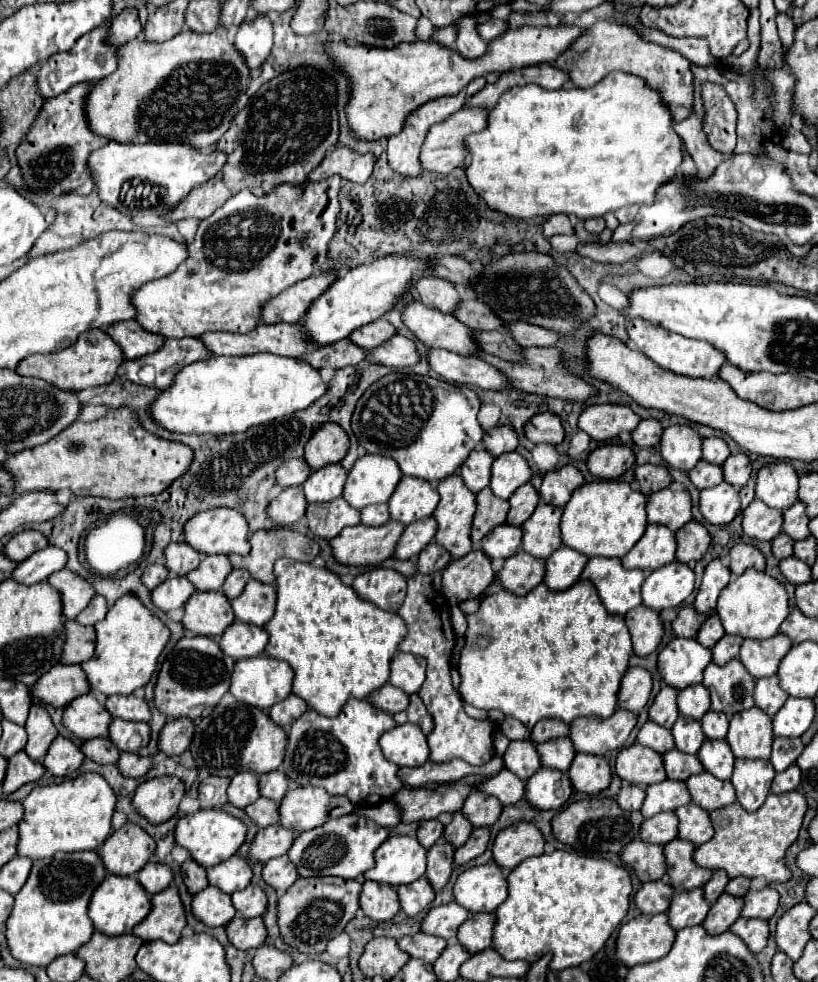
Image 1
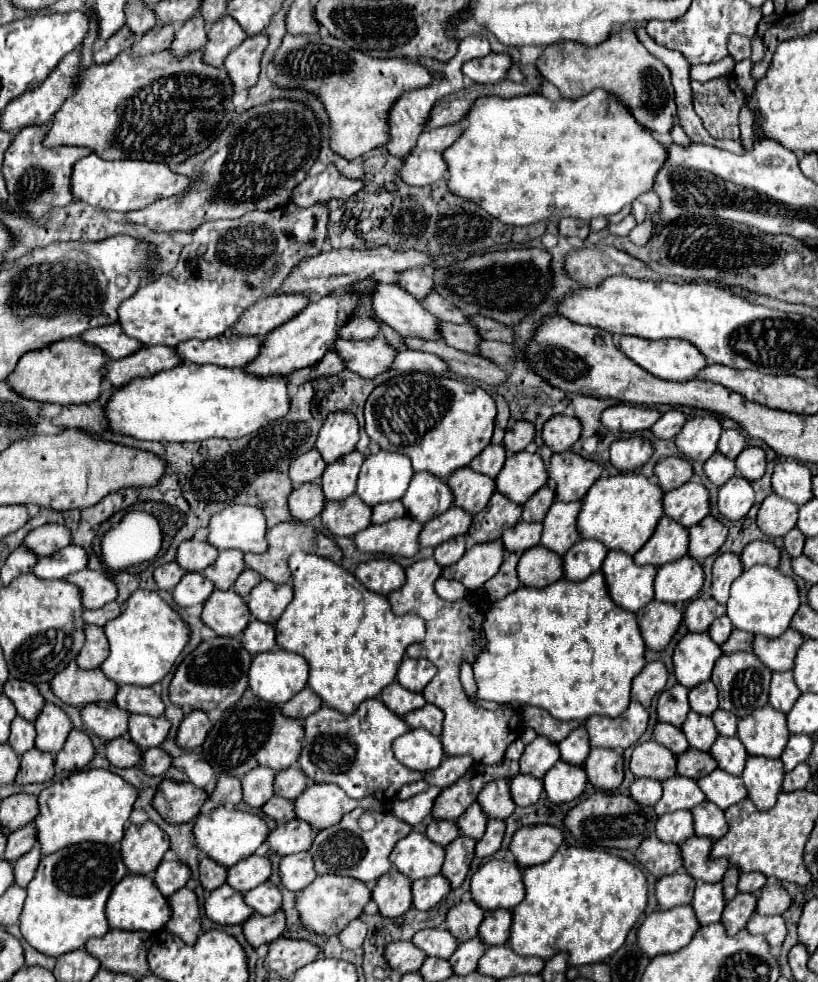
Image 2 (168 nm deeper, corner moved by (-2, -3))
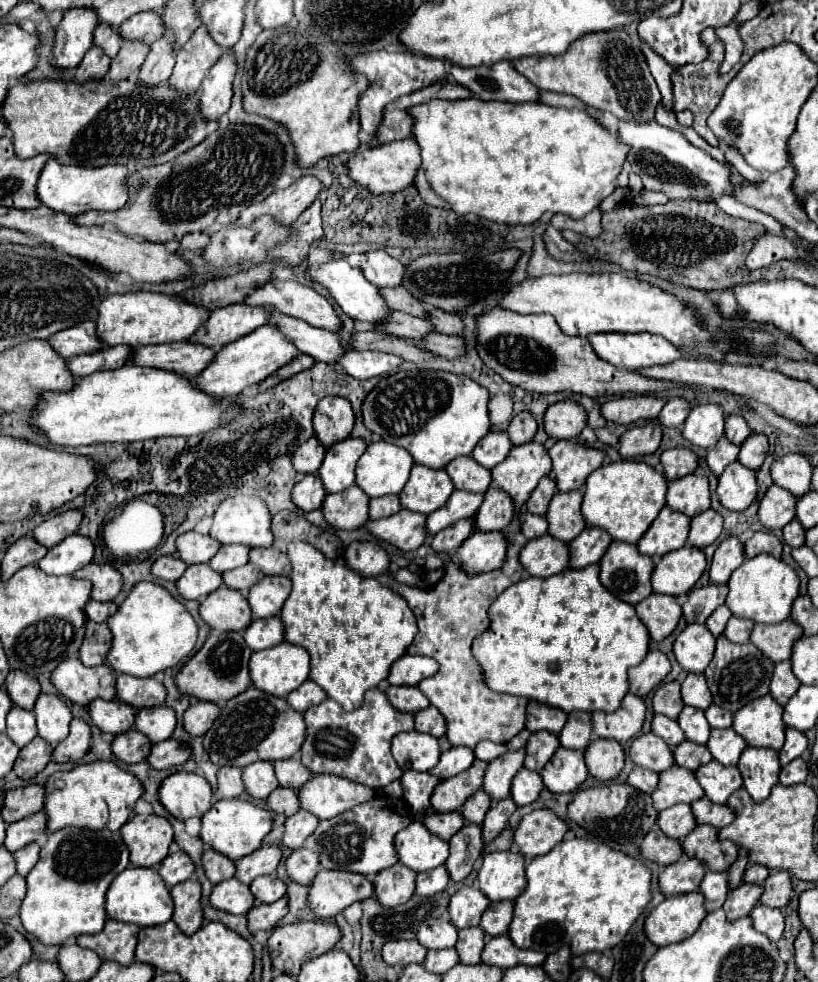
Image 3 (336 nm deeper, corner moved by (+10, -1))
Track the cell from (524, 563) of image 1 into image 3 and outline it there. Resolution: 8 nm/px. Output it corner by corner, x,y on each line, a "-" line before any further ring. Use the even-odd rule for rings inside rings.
550,535
532,539
520,551
520,565
532,577
556,575
568,567
568,545

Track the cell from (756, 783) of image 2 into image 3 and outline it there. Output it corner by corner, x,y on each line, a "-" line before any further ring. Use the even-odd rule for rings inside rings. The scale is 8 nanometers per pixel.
746,747
740,755
738,769
744,779
744,789
754,801
760,803
770,795
770,789
778,783
778,753
772,749

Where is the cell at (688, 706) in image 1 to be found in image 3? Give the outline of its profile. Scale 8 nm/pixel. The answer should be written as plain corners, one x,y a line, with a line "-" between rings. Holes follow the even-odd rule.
696,673
686,675
682,683
682,699
684,699
684,705
690,705
702,711
712,703
704,675
696,675

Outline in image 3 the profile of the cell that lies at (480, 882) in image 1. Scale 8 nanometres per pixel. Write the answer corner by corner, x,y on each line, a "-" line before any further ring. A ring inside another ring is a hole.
496,851
484,855
478,869
478,889
490,901
516,899
526,885
524,857
512,851

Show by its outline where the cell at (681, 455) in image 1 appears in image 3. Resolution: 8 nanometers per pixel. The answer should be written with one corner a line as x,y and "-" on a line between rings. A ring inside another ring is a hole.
696,405
682,425
682,437
702,449
710,449
724,435
724,413
720,405

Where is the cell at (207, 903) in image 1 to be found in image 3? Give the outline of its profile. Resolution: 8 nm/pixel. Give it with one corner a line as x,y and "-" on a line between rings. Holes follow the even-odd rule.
228,879
228,881
214,885
210,893
210,905
218,911
226,911
232,915
244,915
254,905
254,897
248,885
240,883
238,879

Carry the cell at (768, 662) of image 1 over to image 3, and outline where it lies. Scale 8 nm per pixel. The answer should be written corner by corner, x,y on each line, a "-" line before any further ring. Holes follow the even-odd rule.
786,619
778,625
756,625
750,641
774,663
790,659
792,645
796,639
802,637
802,629
792,623
792,619

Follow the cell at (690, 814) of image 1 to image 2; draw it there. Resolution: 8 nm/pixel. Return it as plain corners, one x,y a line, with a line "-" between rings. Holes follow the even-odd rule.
704,801
692,809
694,815
694,829
700,837
720,839
728,831
728,823
724,811
718,809
712,801

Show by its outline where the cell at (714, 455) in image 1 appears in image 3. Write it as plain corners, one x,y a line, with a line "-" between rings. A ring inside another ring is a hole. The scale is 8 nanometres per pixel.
730,415
726,417
726,427
724,427
724,437
730,439
736,445
742,445
744,439
750,435
750,427
740,415

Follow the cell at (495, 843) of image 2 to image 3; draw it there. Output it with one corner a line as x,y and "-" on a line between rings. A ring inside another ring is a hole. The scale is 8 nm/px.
504,799
504,801
498,801
494,803
486,817
484,817
484,823
482,823
482,835
484,835
484,843
490,843
504,827
504,823
508,821
508,817
514,813
516,809
516,803
512,799

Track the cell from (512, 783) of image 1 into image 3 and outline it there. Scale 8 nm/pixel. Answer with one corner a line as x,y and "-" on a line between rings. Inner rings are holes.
520,769
512,781
512,799
516,805
528,805
532,801
538,799
538,793
542,789
542,777
534,771
528,769

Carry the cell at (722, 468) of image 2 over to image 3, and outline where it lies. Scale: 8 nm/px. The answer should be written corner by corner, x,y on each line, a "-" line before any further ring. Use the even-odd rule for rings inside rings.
722,437
722,439
716,443
716,447
712,447
712,449
708,451
706,463
708,463
710,471
712,471
716,477
720,477
722,471
724,471
724,467
730,465
732,461
736,461
736,457
738,457
738,445
732,445
728,439

